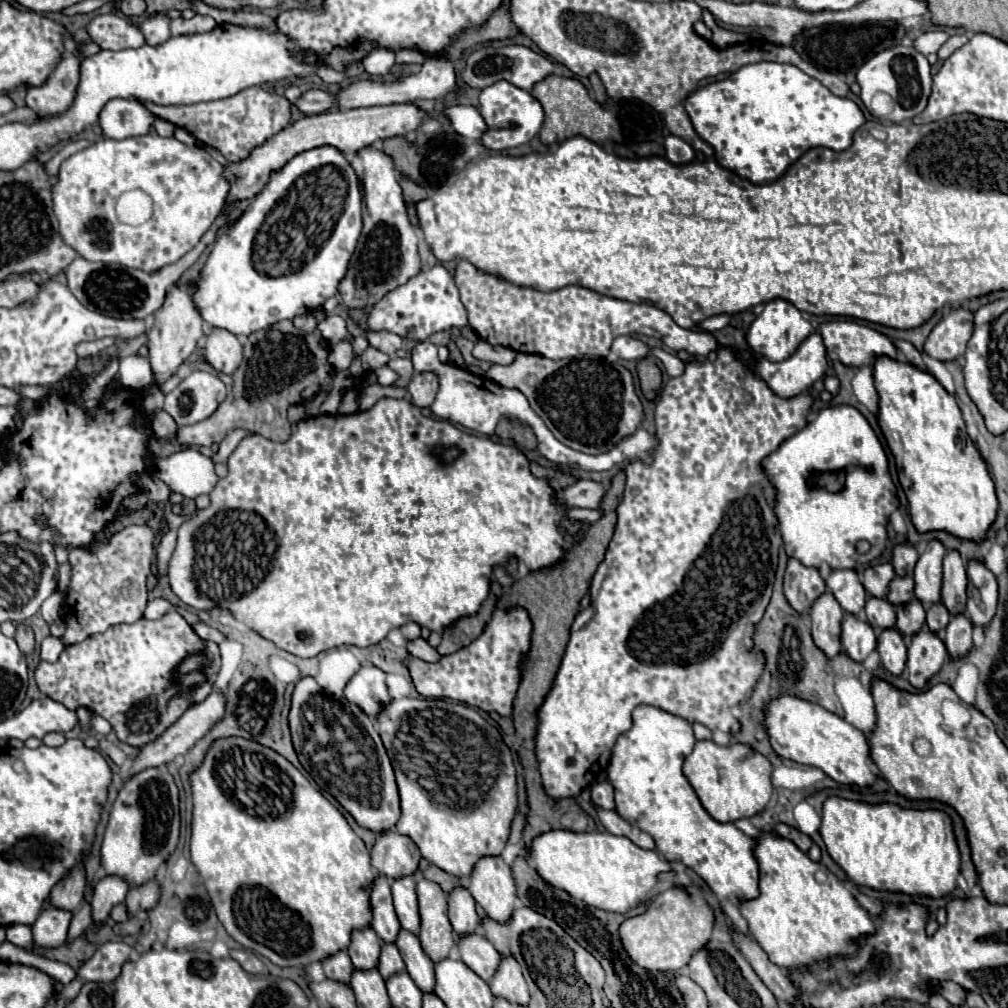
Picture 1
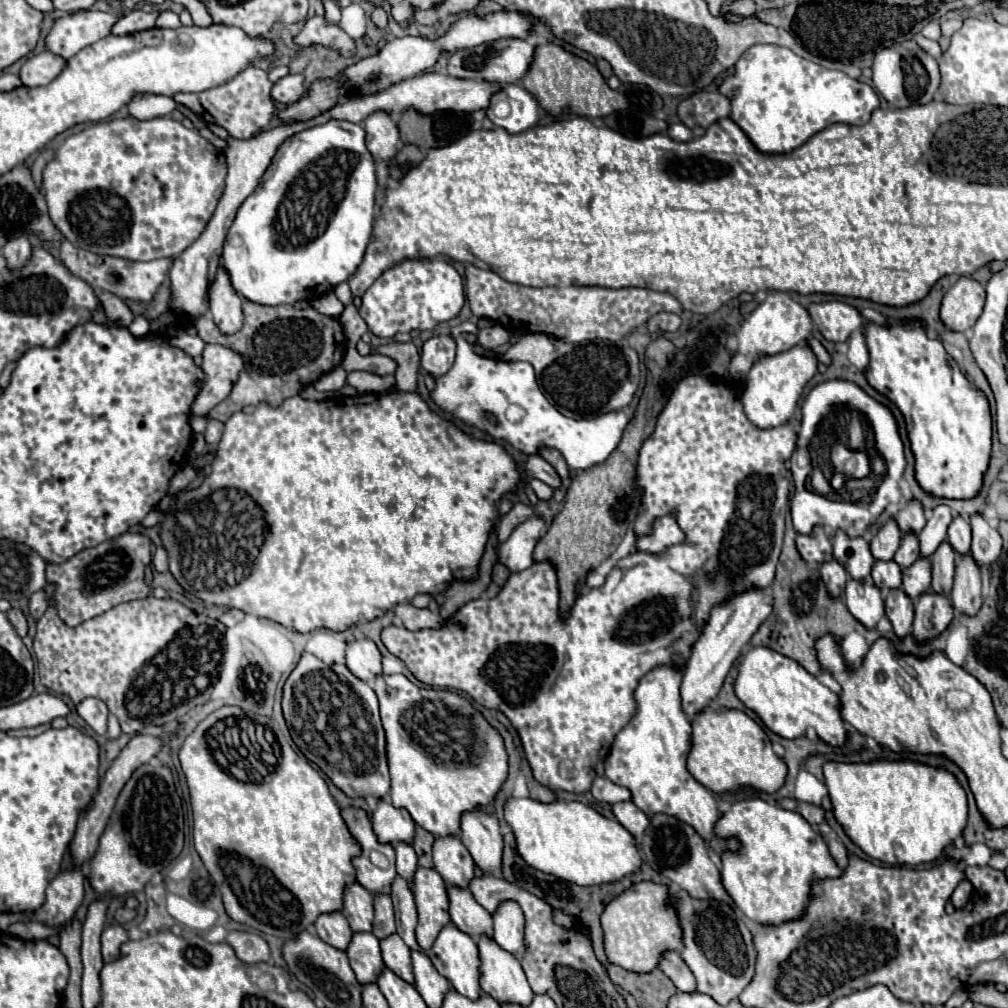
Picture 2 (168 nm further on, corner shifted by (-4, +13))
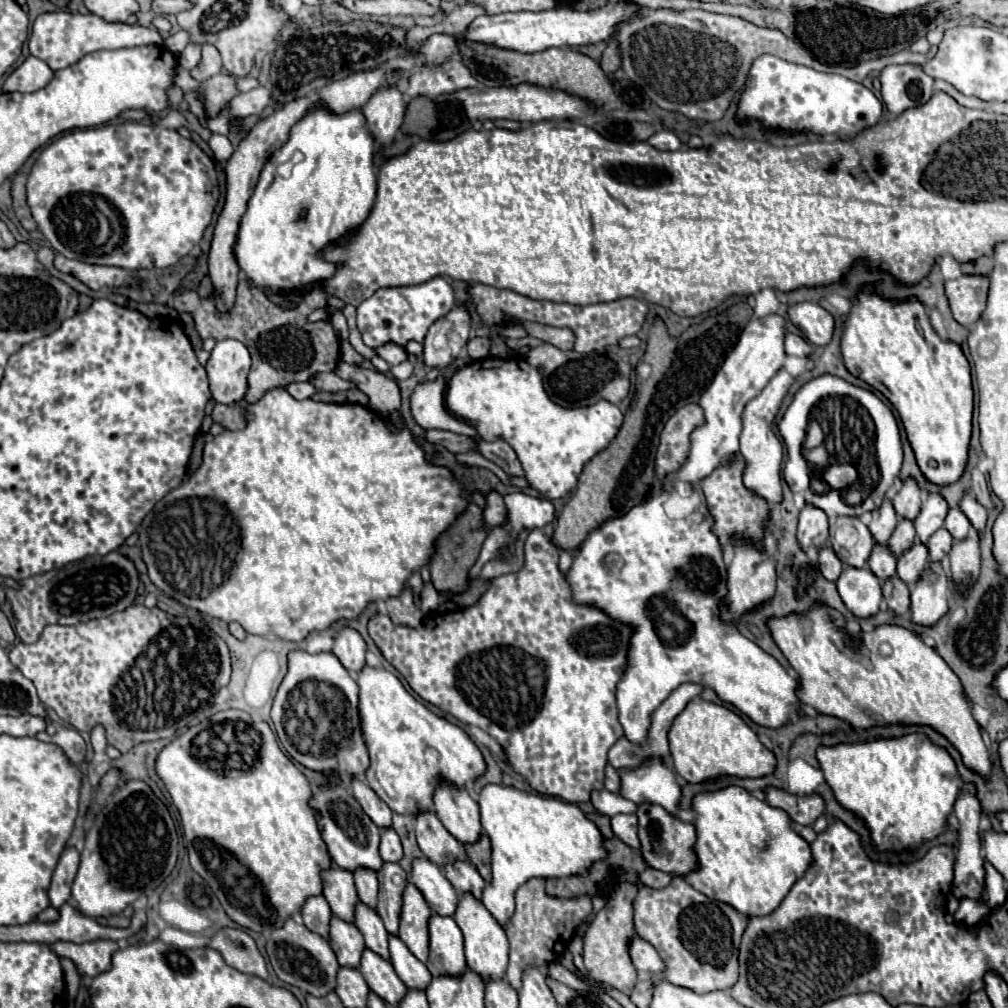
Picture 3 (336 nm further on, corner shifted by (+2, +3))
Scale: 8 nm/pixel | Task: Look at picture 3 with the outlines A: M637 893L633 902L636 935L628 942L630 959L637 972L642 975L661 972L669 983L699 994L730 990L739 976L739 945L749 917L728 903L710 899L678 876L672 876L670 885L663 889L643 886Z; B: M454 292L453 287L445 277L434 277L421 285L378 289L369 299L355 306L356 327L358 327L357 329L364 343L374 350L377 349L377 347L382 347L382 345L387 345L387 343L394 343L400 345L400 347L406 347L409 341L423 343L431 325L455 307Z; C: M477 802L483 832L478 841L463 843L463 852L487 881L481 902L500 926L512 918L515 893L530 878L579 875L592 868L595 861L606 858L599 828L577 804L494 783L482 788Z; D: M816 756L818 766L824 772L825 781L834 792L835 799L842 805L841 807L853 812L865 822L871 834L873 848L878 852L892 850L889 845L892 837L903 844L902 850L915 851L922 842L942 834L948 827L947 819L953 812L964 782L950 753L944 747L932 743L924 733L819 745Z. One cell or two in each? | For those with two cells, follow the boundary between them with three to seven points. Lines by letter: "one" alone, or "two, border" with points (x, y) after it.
A: two, border (636, 934), (647, 940), (655, 948), (664, 965), (662, 972)
B: one
C: two, border (483, 832), (489, 839), (490, 847), (490, 879), (488, 882)
D: one

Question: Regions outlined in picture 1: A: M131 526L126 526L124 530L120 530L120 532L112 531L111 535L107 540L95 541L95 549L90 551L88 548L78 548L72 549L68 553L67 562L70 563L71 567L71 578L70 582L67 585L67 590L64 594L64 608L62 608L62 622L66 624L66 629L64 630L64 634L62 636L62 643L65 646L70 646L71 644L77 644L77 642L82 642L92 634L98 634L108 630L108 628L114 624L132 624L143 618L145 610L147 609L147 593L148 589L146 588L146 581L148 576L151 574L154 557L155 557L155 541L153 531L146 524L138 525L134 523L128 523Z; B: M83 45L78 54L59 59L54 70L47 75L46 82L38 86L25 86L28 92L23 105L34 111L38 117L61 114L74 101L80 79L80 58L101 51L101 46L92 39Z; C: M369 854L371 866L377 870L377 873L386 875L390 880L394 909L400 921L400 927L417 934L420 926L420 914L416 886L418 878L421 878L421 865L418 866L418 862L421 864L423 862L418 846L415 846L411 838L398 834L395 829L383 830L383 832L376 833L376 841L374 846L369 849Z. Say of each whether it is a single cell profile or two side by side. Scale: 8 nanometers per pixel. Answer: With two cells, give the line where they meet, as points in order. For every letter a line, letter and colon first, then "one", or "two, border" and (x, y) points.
A: one
B: one
C: two, border (419, 872), (413, 871), (390, 880)

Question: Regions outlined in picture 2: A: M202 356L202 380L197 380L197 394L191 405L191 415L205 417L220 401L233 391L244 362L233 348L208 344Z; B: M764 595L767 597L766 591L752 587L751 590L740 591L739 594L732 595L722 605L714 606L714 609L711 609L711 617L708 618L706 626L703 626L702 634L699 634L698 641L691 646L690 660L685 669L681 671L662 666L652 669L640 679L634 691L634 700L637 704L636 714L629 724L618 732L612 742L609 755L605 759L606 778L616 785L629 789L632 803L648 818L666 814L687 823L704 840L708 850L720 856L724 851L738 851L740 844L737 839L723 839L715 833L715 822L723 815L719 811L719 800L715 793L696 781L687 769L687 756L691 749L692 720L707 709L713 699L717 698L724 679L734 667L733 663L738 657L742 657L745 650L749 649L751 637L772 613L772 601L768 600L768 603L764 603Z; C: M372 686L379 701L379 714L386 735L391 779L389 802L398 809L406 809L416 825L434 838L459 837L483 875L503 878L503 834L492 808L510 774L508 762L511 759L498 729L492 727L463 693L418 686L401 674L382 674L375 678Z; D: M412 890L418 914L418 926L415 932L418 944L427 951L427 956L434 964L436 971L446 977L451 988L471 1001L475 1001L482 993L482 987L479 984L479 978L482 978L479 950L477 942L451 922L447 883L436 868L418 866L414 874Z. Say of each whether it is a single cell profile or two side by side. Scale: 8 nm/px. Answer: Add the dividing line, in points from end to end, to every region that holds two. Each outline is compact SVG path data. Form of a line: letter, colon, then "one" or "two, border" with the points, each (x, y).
A: one
B: two, border (682, 671), (679, 685), (681, 709), (691, 720)
C: two, border (491, 811), (477, 807), (466, 812), (458, 824), (459, 836)
D: two, border (451, 922), (438, 933), (433, 945), (427, 951)

